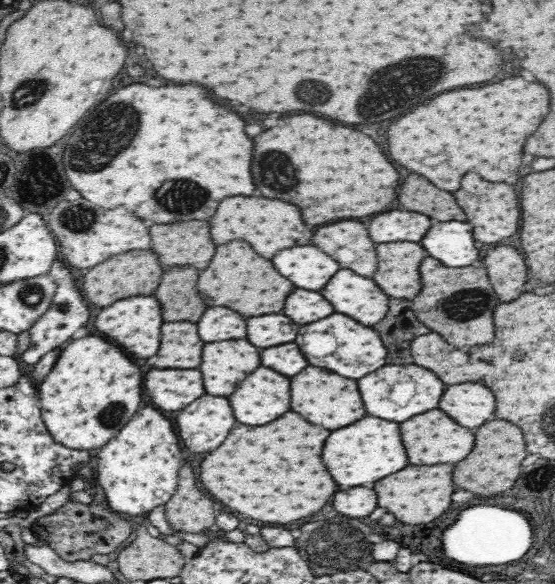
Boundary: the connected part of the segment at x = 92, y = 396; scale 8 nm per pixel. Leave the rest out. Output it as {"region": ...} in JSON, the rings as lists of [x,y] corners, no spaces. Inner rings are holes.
{"region":[[[99,335],[72,341],[57,355],[53,369],[37,385],[39,406],[48,432],[57,443],[94,453],[141,407],[143,373],[129,355]]]}

